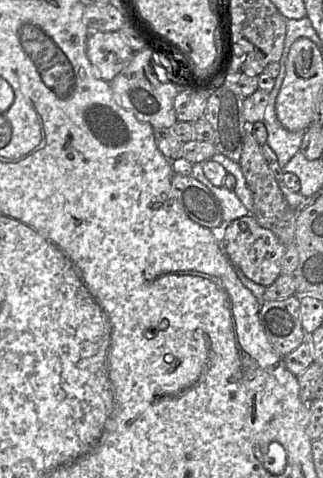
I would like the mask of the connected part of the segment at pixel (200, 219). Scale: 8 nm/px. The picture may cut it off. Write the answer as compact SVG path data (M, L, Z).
M173 173L171 187L186 215L202 227L214 230L223 224L217 197L192 176Z

